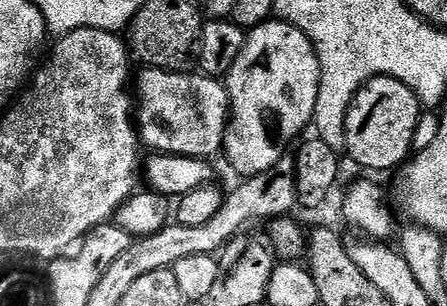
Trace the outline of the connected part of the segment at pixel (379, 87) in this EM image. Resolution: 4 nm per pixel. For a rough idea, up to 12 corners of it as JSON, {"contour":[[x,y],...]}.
{"contour":[[372,78],[347,112],[347,154],[396,171],[414,153],[421,100]]}

